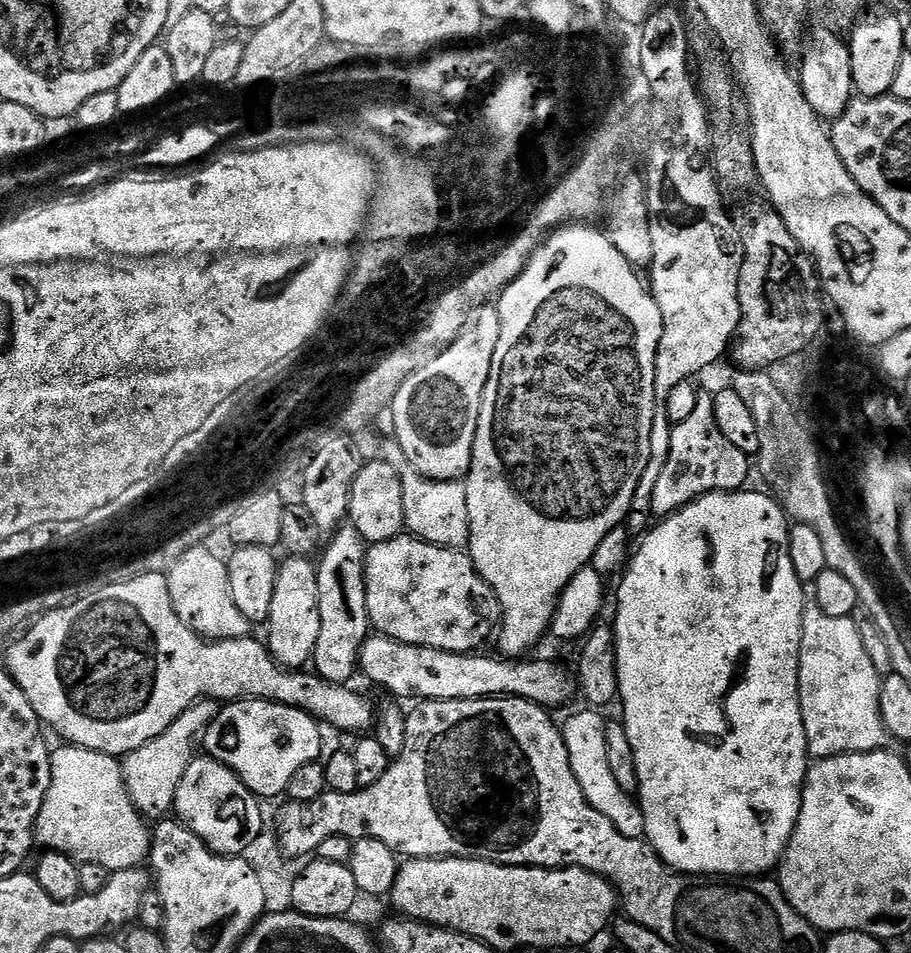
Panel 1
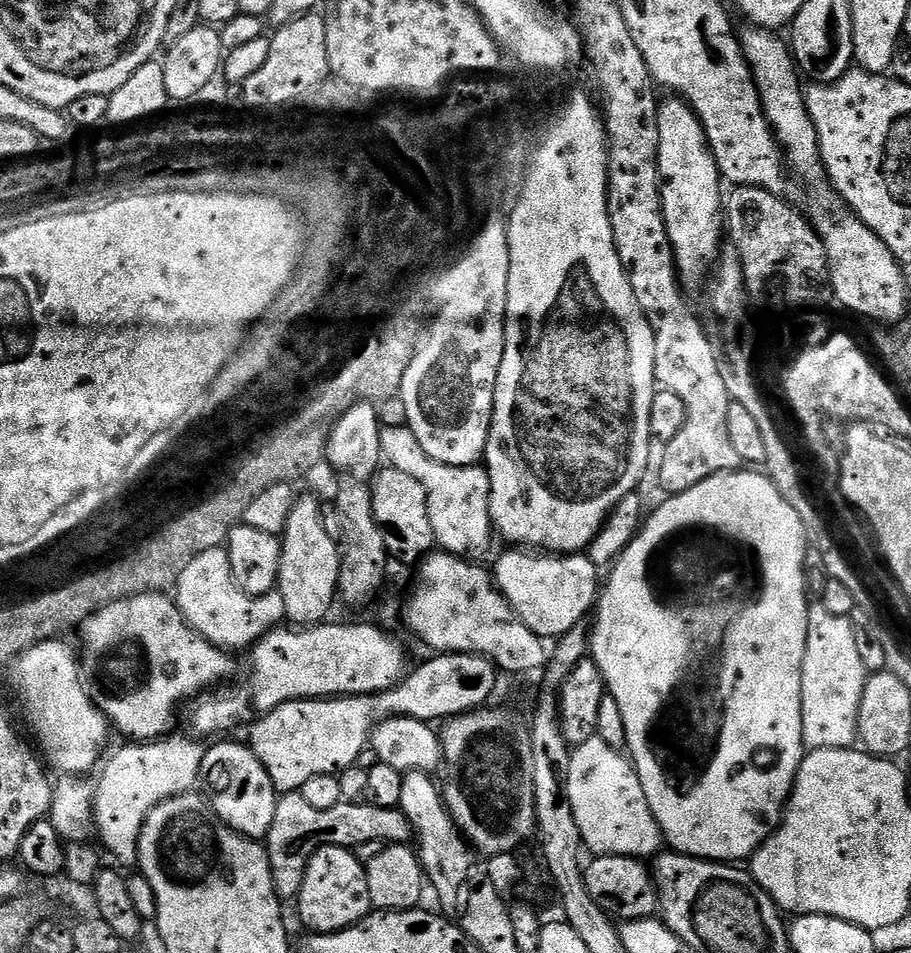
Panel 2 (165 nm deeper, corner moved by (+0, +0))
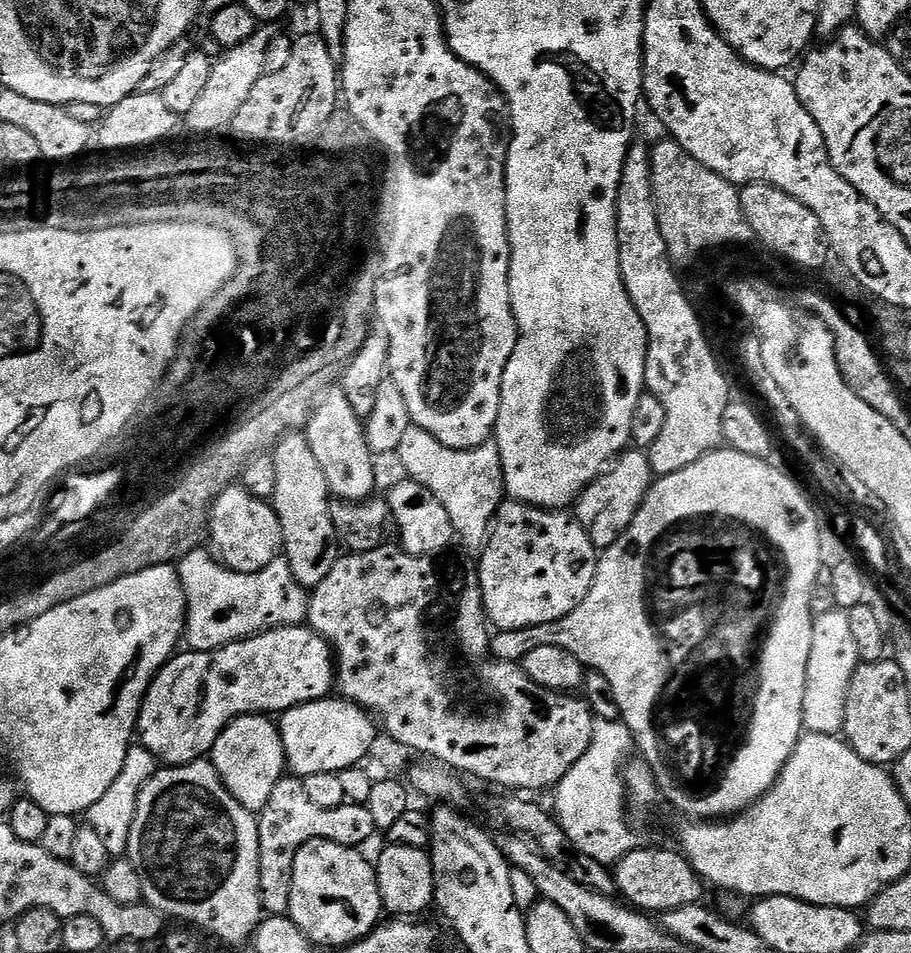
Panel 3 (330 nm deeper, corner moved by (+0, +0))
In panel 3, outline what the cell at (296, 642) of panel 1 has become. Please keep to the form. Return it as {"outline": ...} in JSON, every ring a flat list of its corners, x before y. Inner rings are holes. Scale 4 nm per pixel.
{"outline":[[304,434,287,435,276,444,274,459,276,485,270,503,275,508,276,517,282,526,282,552,297,584,301,589,311,590,320,585,326,574,330,574,330,570,334,570,336,561,342,555,331,521,332,504,326,477,311,453,311,446]]}

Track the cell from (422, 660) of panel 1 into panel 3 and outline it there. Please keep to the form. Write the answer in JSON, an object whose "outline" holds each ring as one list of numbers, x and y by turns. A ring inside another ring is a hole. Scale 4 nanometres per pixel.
{"outline":[[290,624,286,628,270,628,266,632,261,632,259,636,249,636,246,640,227,644,225,648,219,648,213,652,184,650,173,656,152,680,152,685,148,688,146,695,144,695,144,701,140,707,140,719,136,721,136,732,138,733,139,743,161,765,179,766,181,764,193,764,195,760,207,757,211,753,214,742,218,742,220,735,238,718,242,718,243,716,267,716,272,718,277,714,288,712,291,708,296,708,299,704,309,704,315,700,327,700,333,695,333,692,334,653,328,643,314,629,307,626]]}

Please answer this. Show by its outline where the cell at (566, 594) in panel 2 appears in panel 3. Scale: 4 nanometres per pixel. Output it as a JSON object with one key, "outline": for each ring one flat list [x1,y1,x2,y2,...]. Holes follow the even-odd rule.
{"outline":[[505,502,501,504,499,510,496,511,496,519,492,522,492,530,488,533,488,543,484,545,480,556,480,568,478,567,478,575,480,578,480,589,482,590,482,598,484,599,484,615,490,621,493,629,501,632,521,632,524,628,543,628,553,624,561,623,566,614,570,614,580,605,586,598,586,594,590,594,590,586,596,577,596,565,598,563,598,550,590,542,590,538,584,532,579,524,568,520,564,514,555,514,550,510,529,510,525,504,515,502]]}

